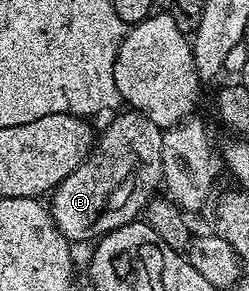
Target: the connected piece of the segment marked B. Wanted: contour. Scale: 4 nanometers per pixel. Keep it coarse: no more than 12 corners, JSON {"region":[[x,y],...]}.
{"region":[[125,110],[53,189],[66,240],[96,241],[162,187],[163,129]]}

